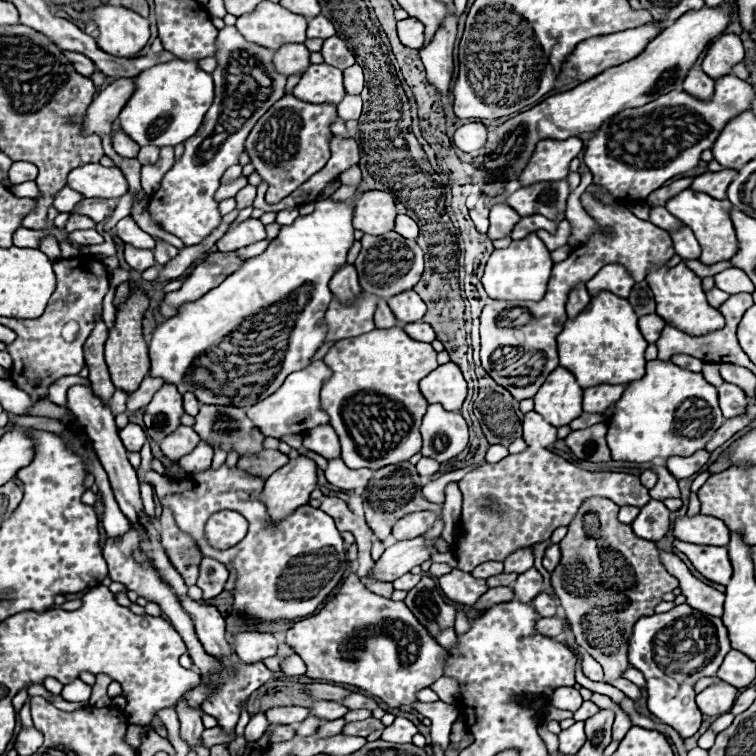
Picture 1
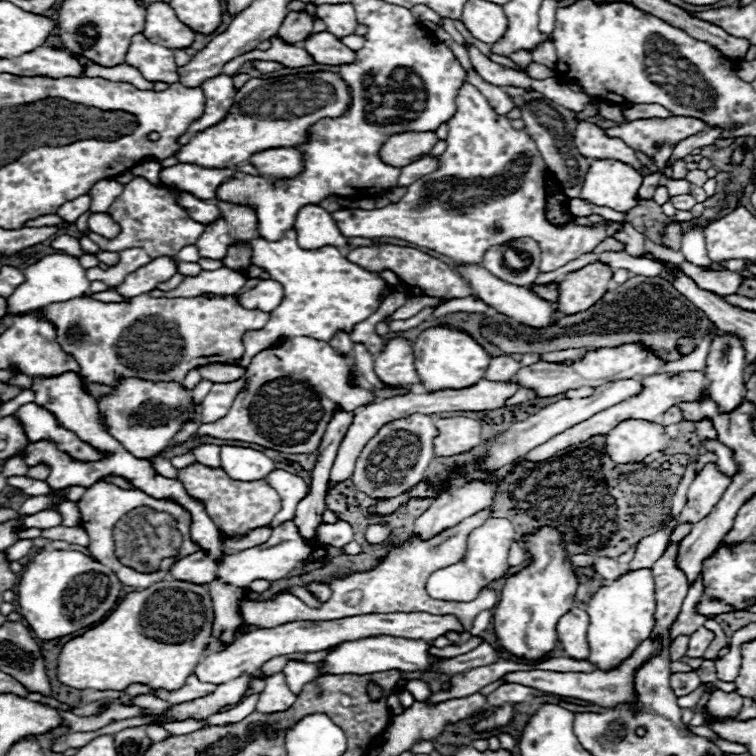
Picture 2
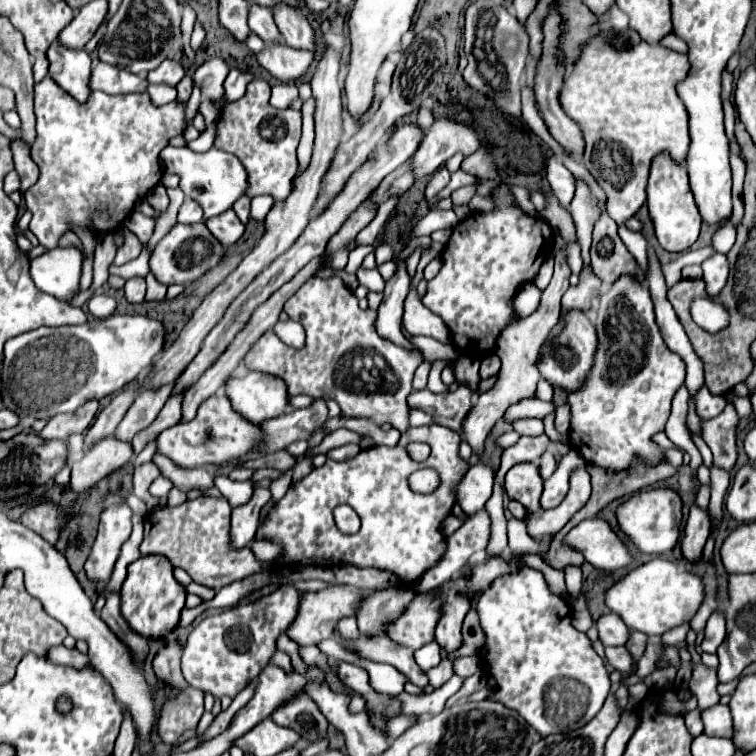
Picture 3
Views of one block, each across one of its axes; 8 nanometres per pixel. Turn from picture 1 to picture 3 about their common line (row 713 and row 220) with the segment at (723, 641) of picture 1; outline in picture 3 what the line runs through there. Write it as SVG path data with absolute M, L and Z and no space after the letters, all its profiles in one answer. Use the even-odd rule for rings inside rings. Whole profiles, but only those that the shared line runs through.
M666 154L654 158L648 178L648 212L656 230L656 238L660 246L668 252L684 252L688 250L700 232L700 214L688 184L688 172L684 166L672 162Z

